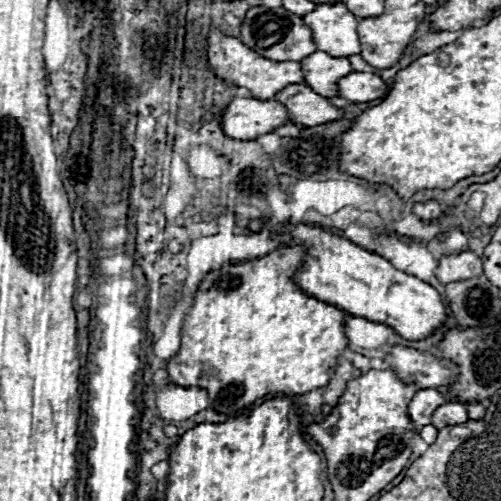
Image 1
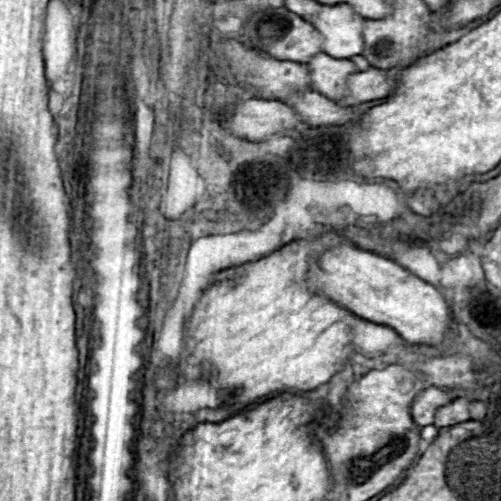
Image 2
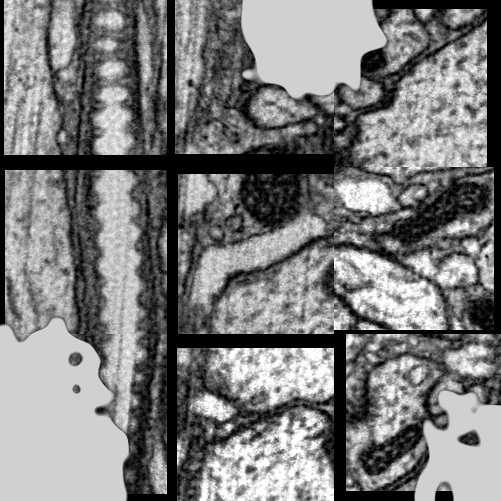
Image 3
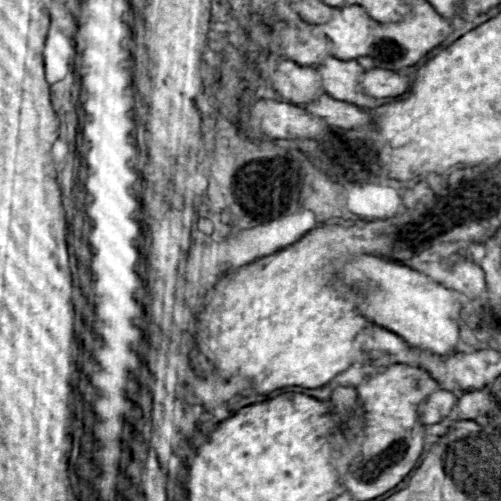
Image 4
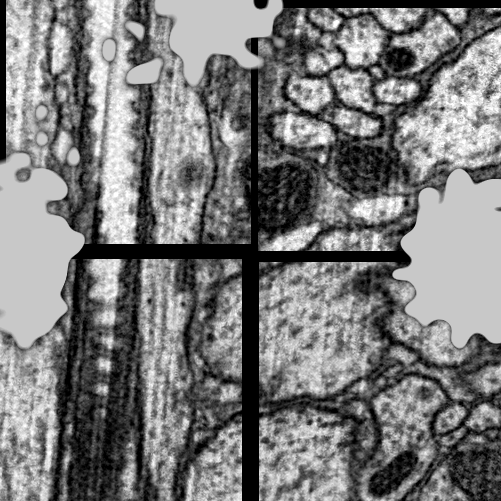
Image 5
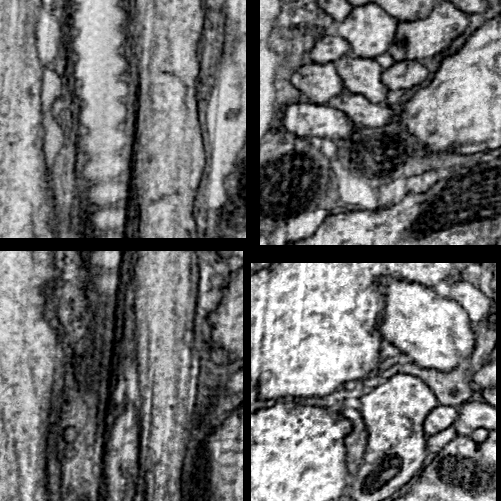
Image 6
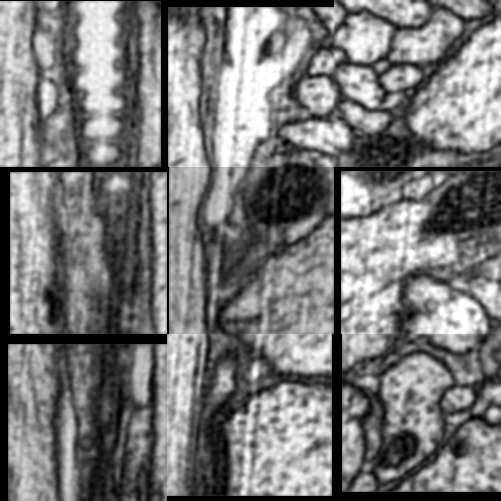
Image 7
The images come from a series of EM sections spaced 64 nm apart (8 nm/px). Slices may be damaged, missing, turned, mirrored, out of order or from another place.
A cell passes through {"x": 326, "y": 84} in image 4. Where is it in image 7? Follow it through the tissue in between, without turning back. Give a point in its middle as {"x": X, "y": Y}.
{"x": 361, "y": 84}

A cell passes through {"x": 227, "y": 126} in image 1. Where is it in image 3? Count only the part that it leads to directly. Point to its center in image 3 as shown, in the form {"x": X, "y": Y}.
{"x": 269, "y": 108}

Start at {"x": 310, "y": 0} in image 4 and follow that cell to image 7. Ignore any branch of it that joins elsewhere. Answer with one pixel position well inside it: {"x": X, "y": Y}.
{"x": 335, "y": 14}

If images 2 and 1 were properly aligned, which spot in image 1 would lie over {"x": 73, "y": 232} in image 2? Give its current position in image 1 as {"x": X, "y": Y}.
{"x": 73, "y": 232}

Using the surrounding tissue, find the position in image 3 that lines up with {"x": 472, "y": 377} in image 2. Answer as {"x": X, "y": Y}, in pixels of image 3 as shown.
{"x": 484, "y": 367}

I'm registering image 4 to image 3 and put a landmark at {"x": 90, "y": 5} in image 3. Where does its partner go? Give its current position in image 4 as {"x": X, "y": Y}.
{"x": 86, "y": 17}

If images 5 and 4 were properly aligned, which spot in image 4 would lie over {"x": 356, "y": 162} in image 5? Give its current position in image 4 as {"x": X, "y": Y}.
{"x": 349, "y": 154}

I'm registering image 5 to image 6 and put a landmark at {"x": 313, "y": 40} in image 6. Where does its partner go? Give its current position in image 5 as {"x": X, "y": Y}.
{"x": 311, "y": 54}

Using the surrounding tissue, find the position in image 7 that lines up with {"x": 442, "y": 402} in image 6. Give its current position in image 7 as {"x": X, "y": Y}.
{"x": 456, "y": 381}

